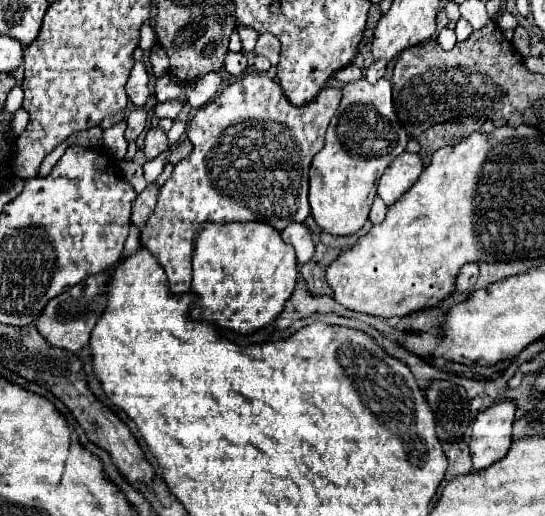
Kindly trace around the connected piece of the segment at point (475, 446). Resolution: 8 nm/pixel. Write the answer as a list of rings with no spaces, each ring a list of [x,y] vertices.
[[[500,401],[478,413],[470,437],[472,471],[482,471],[508,453],[514,411],[514,401]]]

